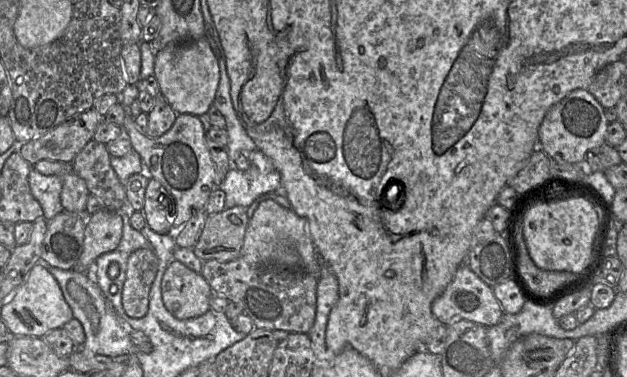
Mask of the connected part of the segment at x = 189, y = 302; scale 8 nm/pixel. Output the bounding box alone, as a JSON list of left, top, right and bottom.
[161,259,214,320]

